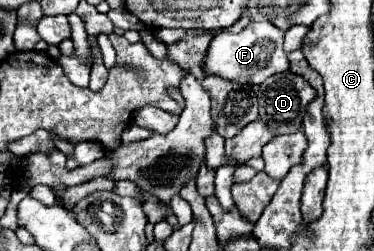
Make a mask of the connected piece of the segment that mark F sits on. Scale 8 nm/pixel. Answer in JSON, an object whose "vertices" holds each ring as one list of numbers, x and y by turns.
{"vertices":[[268,20,250,22,240,34,220,32,214,36,212,46,208,48,208,58,204,62,208,74,220,74,222,78,240,82,240,84,262,84,268,76,290,70,288,54,282,48,284,30,278,30]]}

